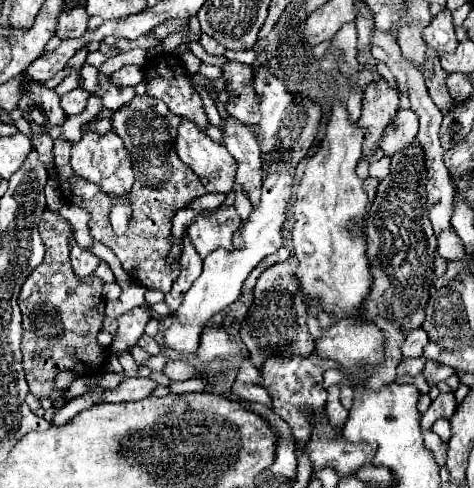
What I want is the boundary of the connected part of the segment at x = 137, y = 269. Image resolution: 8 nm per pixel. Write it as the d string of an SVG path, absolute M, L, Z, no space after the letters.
M136 95L130 103L122 105L120 109L112 111L112 131L124 141L132 163L134 163L134 187L130 191L130 205L132 205L132 217L128 231L124 235L116 235L108 221L102 221L102 229L94 229L100 221L98 217L92 217L88 227L94 241L100 241L108 245L114 255L120 259L122 269L132 277L138 279L146 289L156 289L162 293L168 293L172 283L180 275L180 265L166 263L166 255L172 245L172 215L176 209L184 207L194 197L204 195L204 185L200 179L180 161L176 155L174 143L176 143L176 129L180 123L180 117L174 115L168 105L160 99L154 99L152 95Z

